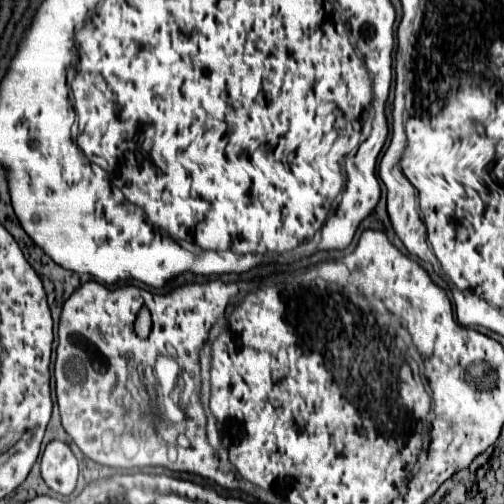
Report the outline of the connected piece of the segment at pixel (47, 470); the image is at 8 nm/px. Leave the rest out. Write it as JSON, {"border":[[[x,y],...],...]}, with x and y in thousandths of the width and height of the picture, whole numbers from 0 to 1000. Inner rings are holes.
{"border":[[[99,875],[83,899],[79,931],[91,962],[103,974],[119,982],[139,982],[147,974],[155,946],[155,915],[131,879]]]}

